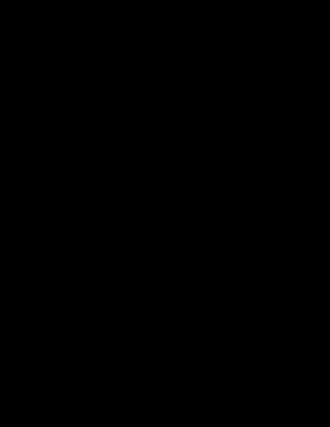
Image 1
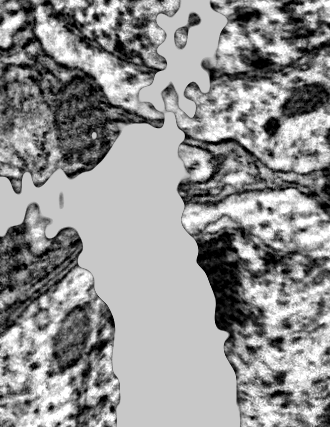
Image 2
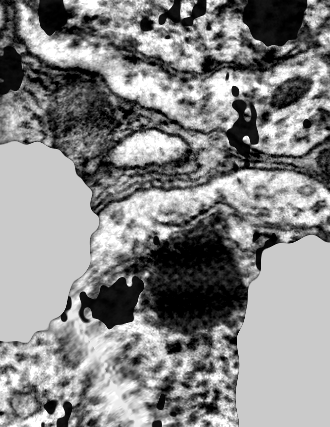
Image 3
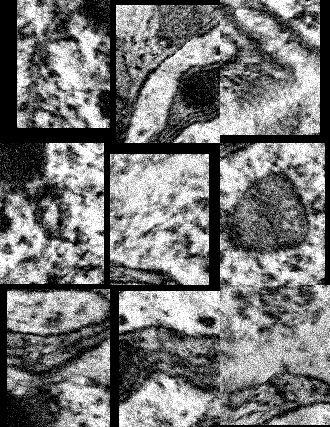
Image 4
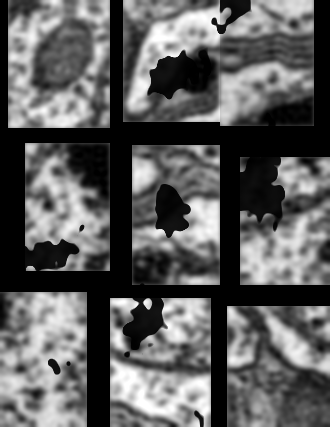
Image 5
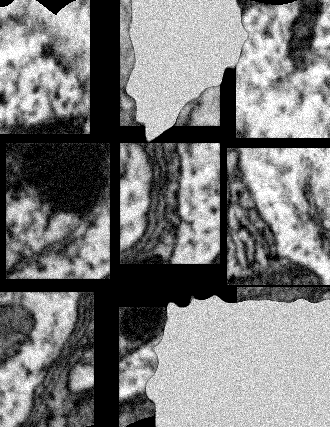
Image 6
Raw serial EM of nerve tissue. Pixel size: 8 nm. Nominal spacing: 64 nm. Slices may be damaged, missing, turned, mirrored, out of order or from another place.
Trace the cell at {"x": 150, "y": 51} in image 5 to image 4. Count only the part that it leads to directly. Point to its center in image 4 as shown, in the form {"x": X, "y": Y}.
{"x": 39, "y": 313}

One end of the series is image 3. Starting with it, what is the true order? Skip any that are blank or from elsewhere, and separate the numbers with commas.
3, 2, 5, 6, 4

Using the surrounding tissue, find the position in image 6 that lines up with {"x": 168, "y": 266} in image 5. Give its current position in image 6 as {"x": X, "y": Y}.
{"x": 80, "y": 110}

